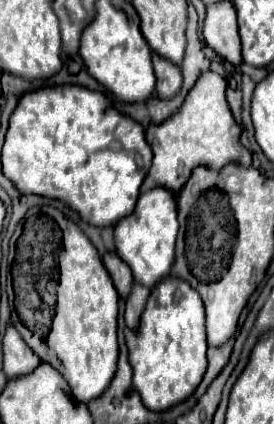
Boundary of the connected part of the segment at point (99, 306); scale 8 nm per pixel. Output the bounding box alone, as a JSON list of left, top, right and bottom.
[35,211,119,403]

